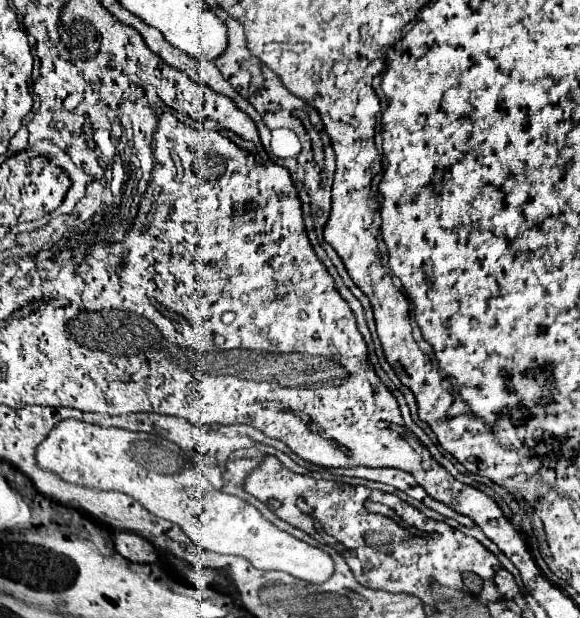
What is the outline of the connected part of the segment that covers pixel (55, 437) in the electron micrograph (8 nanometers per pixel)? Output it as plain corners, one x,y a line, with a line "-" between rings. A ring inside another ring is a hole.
60,421
36,449
40,467
60,475
74,485
112,489
130,495
146,511
178,525
204,551
244,557
256,569
284,571
308,583
330,579
334,563
322,549
312,547
266,521
250,503
220,493
194,469
192,459
182,457
178,445
148,433
106,429
82,421
-
162,449
162,453
156,453

